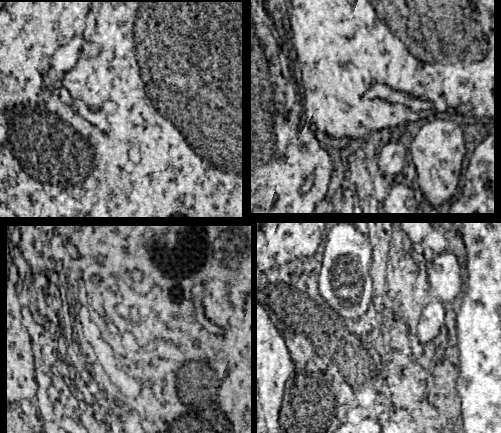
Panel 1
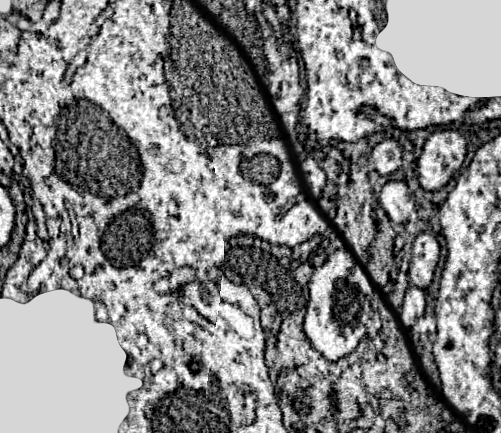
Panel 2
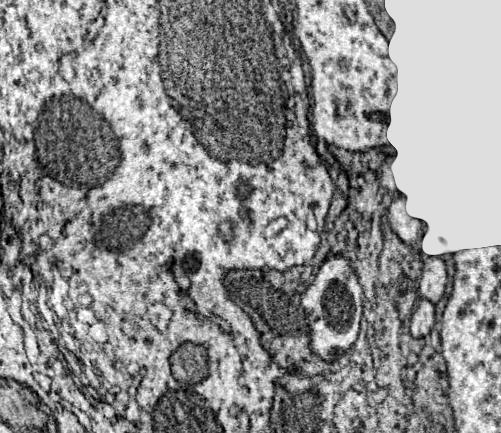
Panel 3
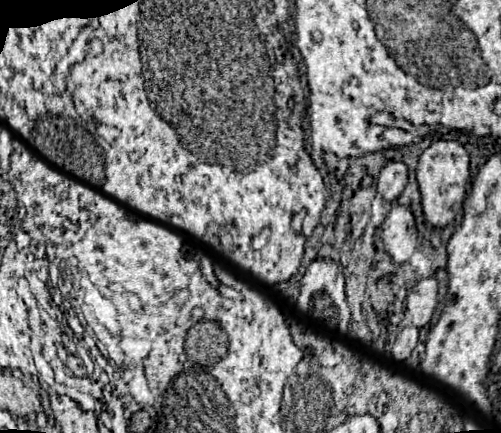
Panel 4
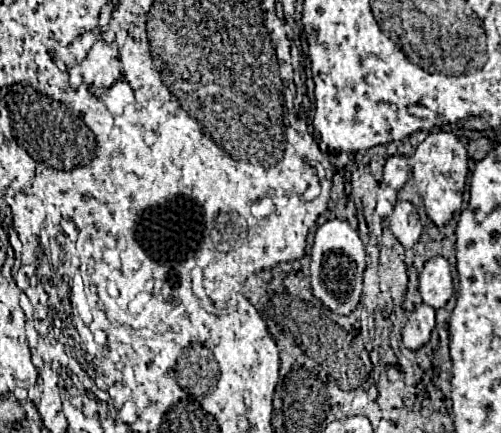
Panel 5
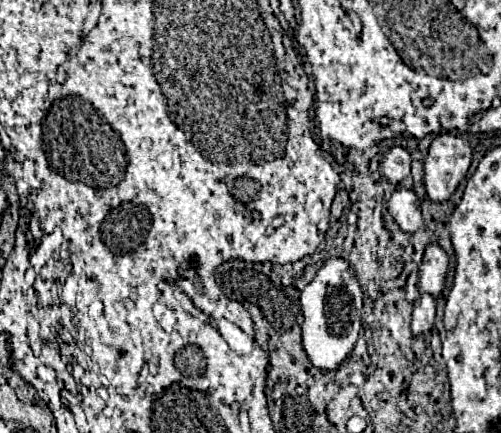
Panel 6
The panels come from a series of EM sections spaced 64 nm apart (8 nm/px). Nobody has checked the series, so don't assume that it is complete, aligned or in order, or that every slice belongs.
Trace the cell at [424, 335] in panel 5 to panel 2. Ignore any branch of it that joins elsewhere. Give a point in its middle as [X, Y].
[414, 302]

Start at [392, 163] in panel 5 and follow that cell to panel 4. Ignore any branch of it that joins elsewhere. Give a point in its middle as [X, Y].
[393, 179]

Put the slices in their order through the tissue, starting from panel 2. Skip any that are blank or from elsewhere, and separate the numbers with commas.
2, 6, 3, 4, 1, 5

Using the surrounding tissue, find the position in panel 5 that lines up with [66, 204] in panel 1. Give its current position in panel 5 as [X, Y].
[79, 194]

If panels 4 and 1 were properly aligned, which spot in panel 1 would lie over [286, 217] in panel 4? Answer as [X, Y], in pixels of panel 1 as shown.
[295, 190]

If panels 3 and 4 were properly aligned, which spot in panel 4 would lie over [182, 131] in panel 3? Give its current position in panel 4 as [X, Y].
[165, 140]

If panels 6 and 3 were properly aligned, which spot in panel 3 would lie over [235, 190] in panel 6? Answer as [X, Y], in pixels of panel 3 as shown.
[234, 190]

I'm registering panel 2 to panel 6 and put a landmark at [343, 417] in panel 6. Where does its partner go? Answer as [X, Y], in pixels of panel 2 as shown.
[353, 399]

